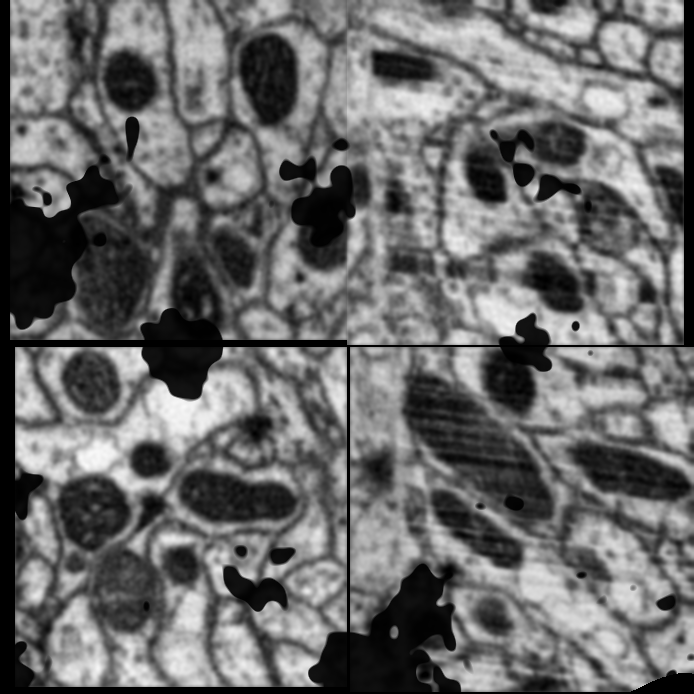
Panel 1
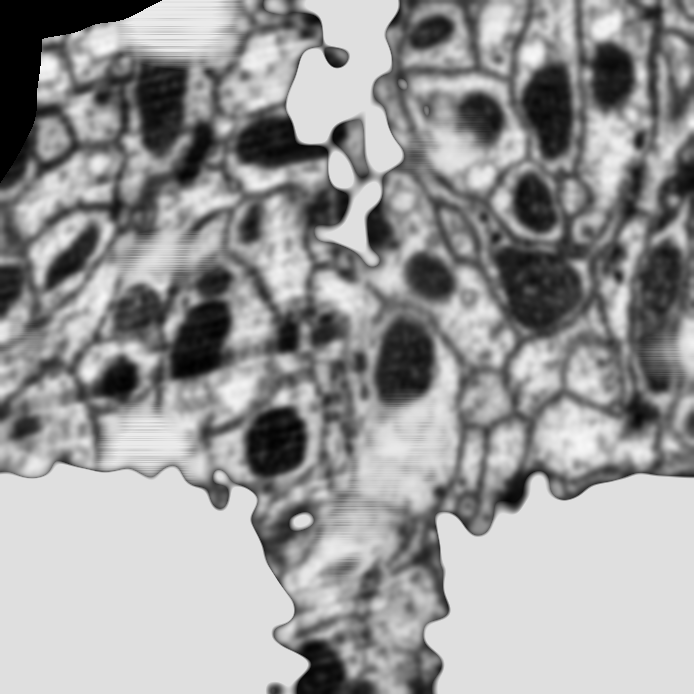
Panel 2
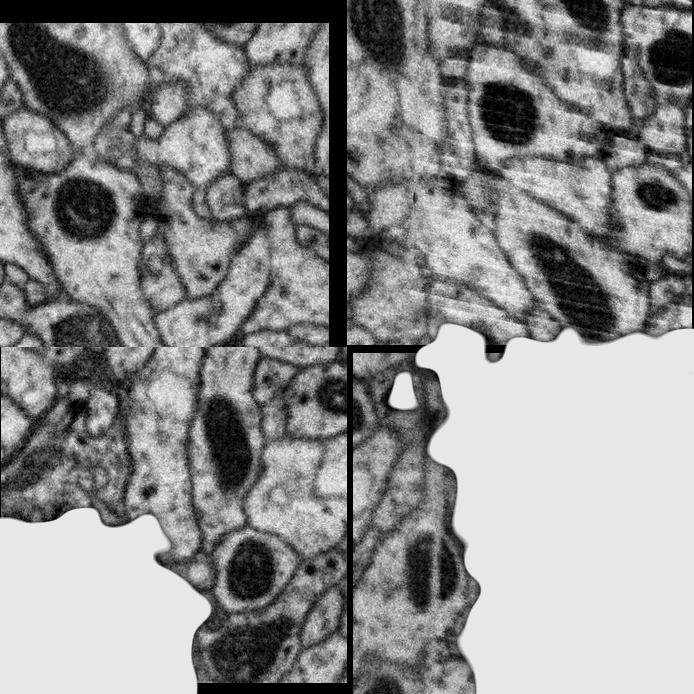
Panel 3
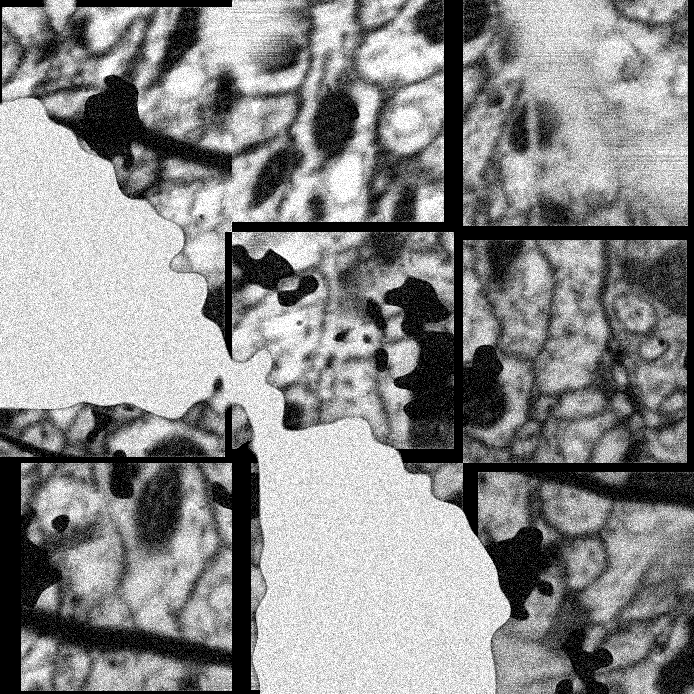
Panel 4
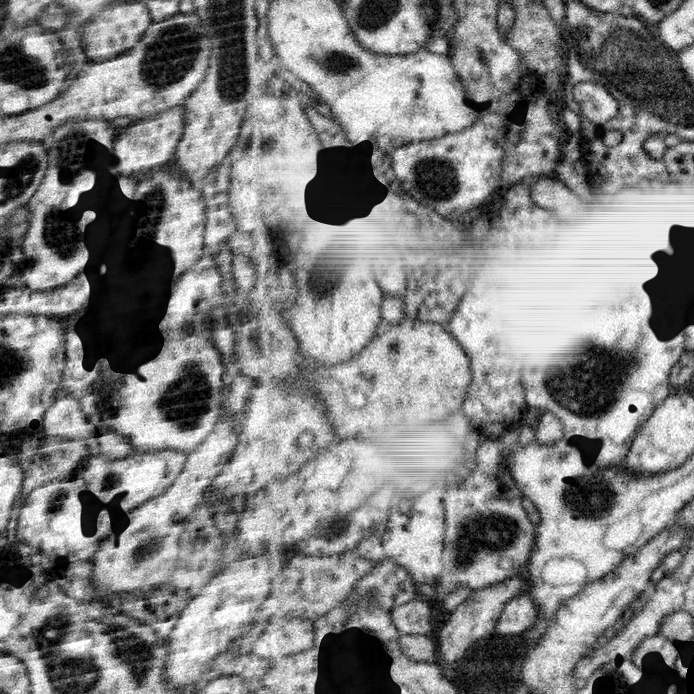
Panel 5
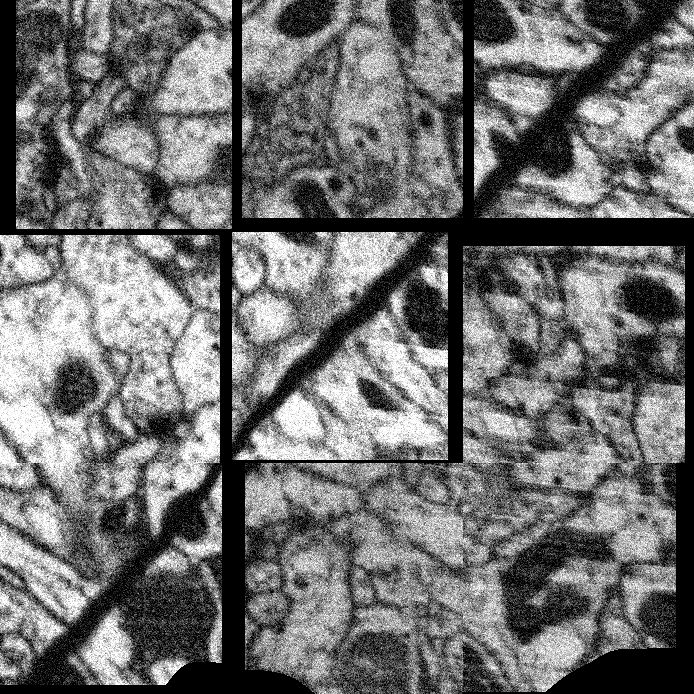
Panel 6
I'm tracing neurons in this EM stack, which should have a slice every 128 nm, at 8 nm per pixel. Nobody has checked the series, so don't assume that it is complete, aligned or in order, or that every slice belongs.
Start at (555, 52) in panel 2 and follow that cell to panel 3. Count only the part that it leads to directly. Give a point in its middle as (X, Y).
(224, 441)

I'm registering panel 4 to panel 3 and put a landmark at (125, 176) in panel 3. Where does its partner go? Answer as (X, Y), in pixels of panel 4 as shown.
(131, 430)

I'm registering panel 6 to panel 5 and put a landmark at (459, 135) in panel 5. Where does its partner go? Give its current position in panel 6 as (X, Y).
(190, 121)

